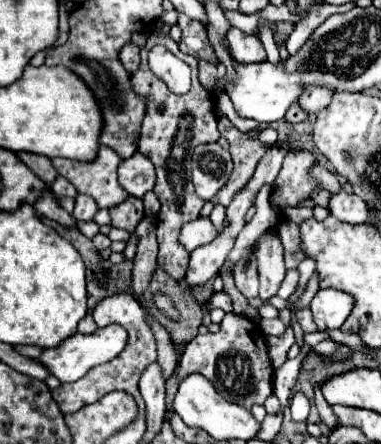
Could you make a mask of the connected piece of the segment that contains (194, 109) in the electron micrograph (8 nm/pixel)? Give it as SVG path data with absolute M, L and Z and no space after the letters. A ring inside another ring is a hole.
M149 35L145 47L141 49L141 65L135 73L131 73L131 87L139 97L145 97L145 119L139 135L139 153L143 153L157 171L157 183L155 183L155 195L161 199L161 211L157 215L157 241L159 241L159 255L157 263L163 271L175 277L183 277L189 263L189 253L179 243L179 229L183 223L193 221L199 217L199 211L203 207L203 199L197 197L193 183L191 183L191 155L193 151L189 147L197 147L203 143L211 143L213 139L219 139L217 131L217 119L213 113L213 97L207 97L207 91L199 85L197 79L197 61L195 57L187 57L179 51L177 43L165 35ZM153 45L165 45L171 47L171 53L177 53L179 59L183 59L189 67L193 67L193 87L185 95L175 95L167 89L167 85L151 73L147 67L147 53Z

